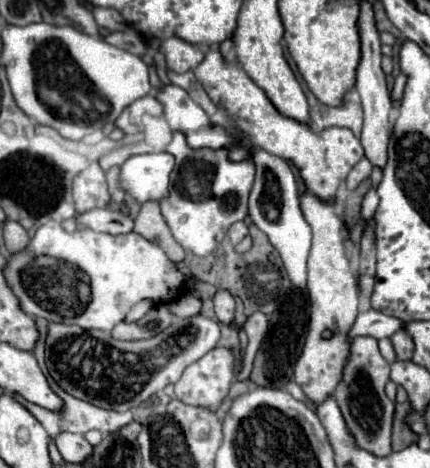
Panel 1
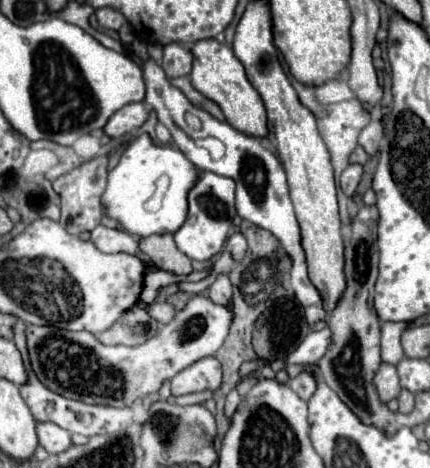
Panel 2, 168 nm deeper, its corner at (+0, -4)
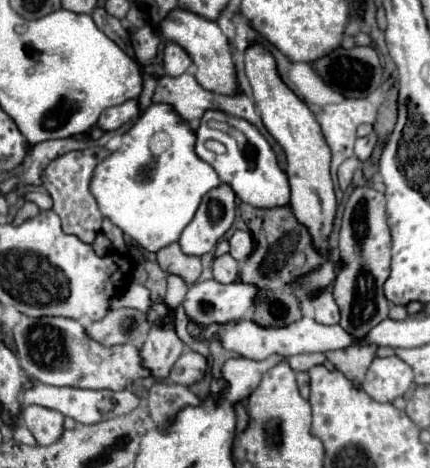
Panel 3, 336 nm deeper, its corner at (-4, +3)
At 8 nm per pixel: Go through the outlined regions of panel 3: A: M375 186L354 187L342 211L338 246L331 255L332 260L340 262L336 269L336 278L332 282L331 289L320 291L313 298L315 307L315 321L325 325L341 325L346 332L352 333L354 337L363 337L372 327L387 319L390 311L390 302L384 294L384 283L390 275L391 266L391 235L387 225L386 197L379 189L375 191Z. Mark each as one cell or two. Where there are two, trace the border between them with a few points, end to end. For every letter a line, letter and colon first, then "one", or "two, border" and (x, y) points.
A: two, border (331, 289), (333, 300), (339, 311), (338, 323)

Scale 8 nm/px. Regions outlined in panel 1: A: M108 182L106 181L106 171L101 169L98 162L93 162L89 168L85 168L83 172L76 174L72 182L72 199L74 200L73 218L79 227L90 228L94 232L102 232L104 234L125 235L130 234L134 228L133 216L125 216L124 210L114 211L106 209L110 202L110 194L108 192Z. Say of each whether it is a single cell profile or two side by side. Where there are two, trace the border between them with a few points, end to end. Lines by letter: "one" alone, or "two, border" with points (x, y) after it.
A: two, border (105, 208), (101, 207), (85, 211), (82, 214), (74, 214)

